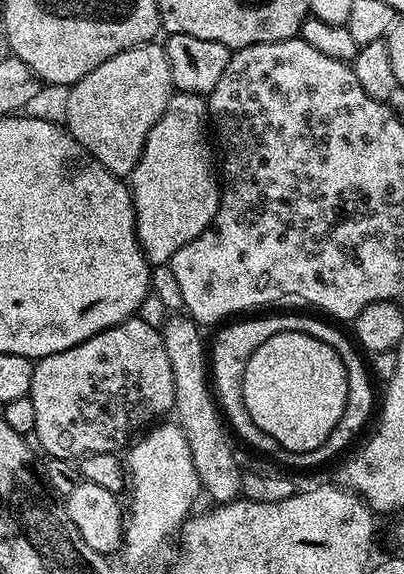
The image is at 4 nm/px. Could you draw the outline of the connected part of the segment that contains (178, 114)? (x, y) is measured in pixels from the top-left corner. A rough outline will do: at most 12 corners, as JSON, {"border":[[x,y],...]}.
{"border":[[175,91],[129,174],[136,238],[169,265],[218,213],[210,106]]}

